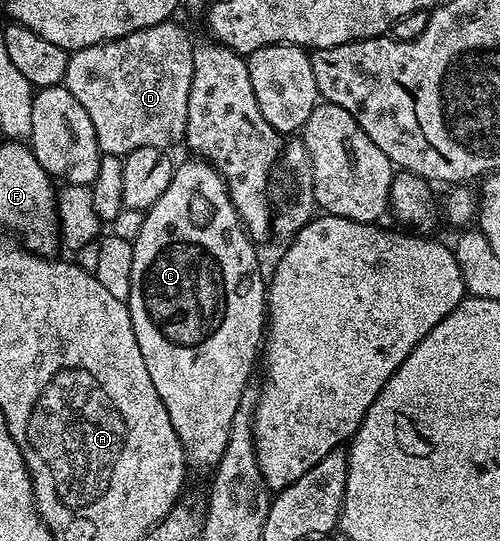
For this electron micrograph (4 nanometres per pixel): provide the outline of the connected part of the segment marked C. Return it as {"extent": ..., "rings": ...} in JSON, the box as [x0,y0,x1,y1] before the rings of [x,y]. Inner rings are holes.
{"extent":[126,158,267,469],"rings":[[[190,158],[176,167],[173,178],[169,182],[169,190],[157,198],[153,207],[148,208],[140,233],[133,241],[133,278],[129,286],[129,298],[126,306],[131,312],[133,334],[137,334],[137,346],[141,346],[141,358],[145,358],[145,367],[149,370],[149,378],[153,378],[153,386],[157,386],[157,394],[161,394],[161,402],[165,402],[165,410],[169,410],[169,422],[173,422],[173,430],[177,430],[177,438],[181,442],[187,463],[192,469],[214,469],[221,462],[221,454],[225,454],[225,442],[229,442],[229,430],[233,426],[233,414],[237,414],[237,406],[241,402],[241,394],[252,383],[251,371],[257,368],[261,356],[261,345],[265,340],[265,313],[267,310],[267,290],[265,276],[255,272],[259,260],[255,257],[256,241],[247,234],[239,220],[239,215],[221,174],[202,158]]]}

